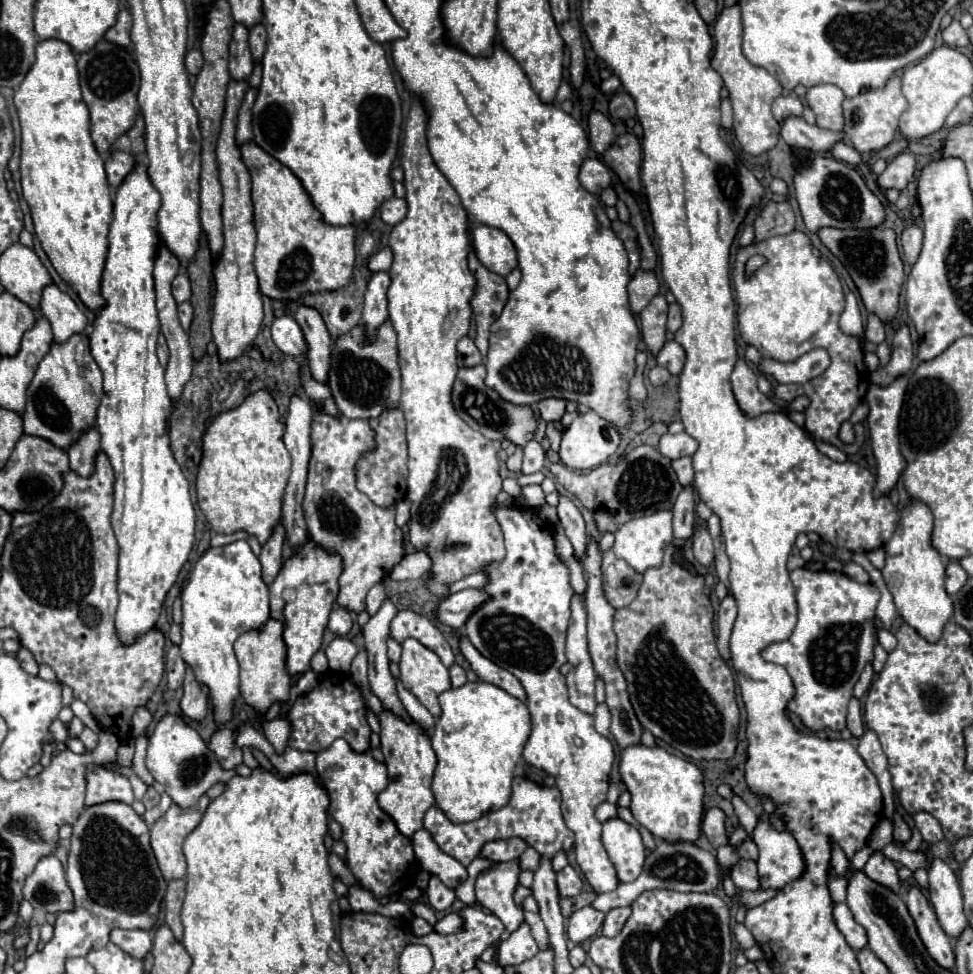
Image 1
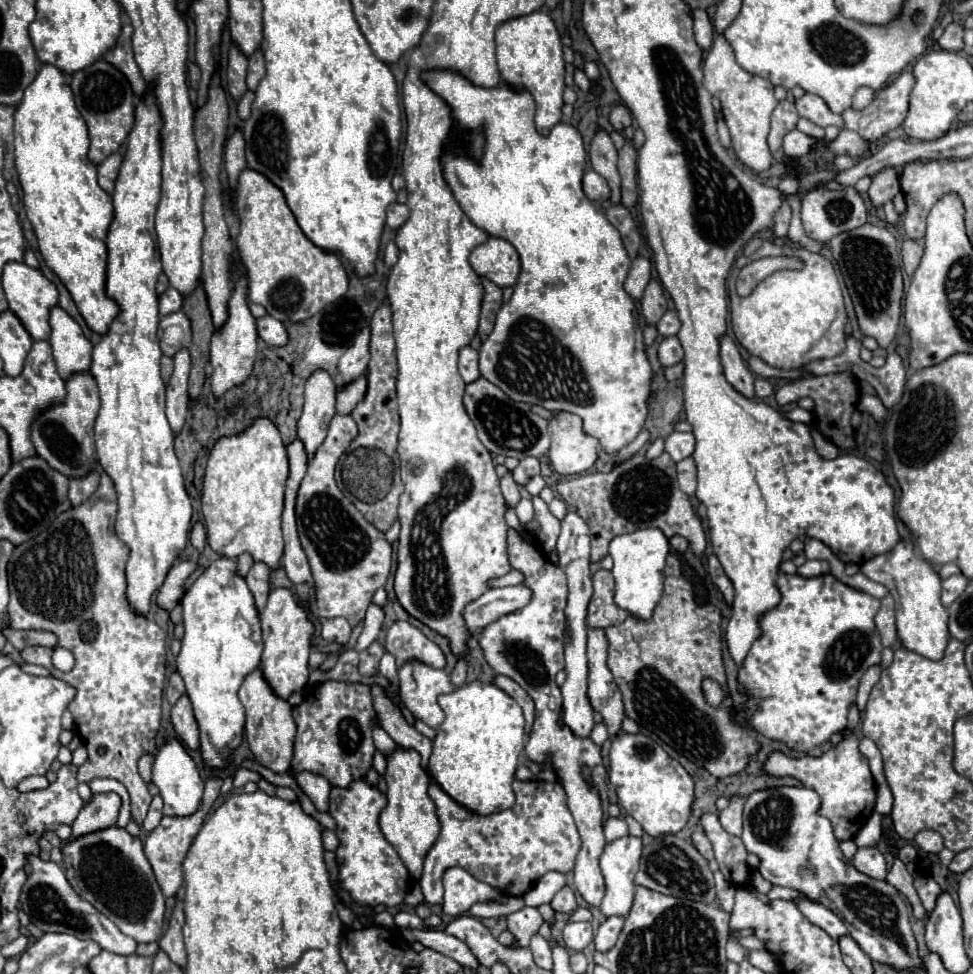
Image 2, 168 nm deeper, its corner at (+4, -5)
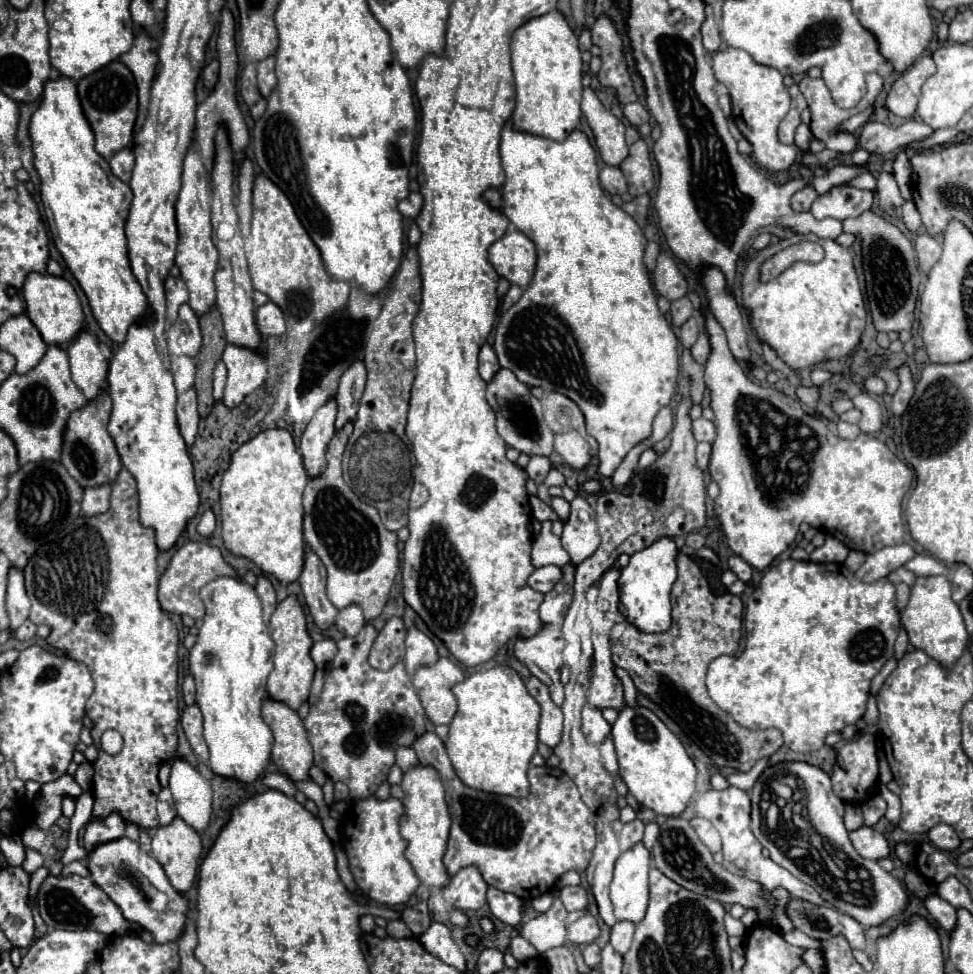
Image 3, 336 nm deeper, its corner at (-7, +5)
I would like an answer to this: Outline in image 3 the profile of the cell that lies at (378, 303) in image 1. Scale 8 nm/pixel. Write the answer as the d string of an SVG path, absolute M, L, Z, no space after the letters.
M353 360L351 366L343 372L341 380L339 380L339 388L337 388L337 430L347 422L353 420L357 416L357 408L359 408L359 400L363 394L367 382L367 368L363 364L363 360Z

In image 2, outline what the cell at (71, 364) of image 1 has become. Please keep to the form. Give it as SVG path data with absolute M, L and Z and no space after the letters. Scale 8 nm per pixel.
M82 372L74 374L66 380L66 402L44 410L38 420L32 424L32 442L40 458L44 458L50 468L58 470L68 478L84 478L90 470L98 466L96 450L94 450L94 420L100 410L100 396L98 386L92 374Z

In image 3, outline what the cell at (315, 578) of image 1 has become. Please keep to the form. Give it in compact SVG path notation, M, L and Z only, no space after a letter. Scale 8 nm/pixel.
M289 594L285 600L281 600L277 604L277 610L273 612L273 616L269 620L269 634L275 642L275 660L273 660L273 670L269 674L269 680L267 680L267 692L271 698L281 700L287 706L291 706L293 710L297 710L299 704L307 700L309 688L313 682L313 674L315 674L315 662L311 658L313 640L307 632L305 612L303 612L297 596Z

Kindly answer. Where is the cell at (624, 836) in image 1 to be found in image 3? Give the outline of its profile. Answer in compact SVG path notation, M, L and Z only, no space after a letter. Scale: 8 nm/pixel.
M643 842L633 844L615 862L615 876L611 882L611 902L617 920L641 922L649 902L647 872L651 868L651 854Z

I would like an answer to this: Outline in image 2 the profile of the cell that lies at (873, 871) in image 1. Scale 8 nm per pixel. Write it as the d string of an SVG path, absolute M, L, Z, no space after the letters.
M874 846L858 848L856 854L854 854L854 858L852 858L852 864L862 874L872 876L872 878L878 878L878 880L884 880L886 878L886 872L888 872L888 866L886 866L884 856Z

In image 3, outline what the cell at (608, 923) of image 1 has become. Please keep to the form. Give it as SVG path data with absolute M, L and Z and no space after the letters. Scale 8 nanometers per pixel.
M619 920L613 928L611 928L611 946L619 952L625 954L631 946L631 938L633 938L633 930L635 924L631 924L629 920Z

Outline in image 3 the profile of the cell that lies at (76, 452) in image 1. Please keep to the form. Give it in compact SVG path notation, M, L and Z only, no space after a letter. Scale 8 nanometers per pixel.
M101 484L99 488L85 488L85 496L81 502L81 510L85 516L95 516L103 514L109 508L109 496L111 496L111 486Z

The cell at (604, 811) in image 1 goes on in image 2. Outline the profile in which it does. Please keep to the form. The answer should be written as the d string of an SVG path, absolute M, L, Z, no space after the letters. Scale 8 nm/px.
M610 818L604 824L604 834L606 834L606 842L614 842L614 840L628 834L628 826L626 826L626 822L622 818Z

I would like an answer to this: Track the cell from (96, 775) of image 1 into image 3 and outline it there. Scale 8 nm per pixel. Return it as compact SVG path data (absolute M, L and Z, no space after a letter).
M113 812L105 818L93 818L87 824L83 838L85 838L87 850L91 850L101 842L109 842L121 836L125 836L125 820L117 812Z

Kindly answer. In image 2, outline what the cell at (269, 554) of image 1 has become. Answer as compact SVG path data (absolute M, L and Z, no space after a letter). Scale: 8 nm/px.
M256 562L250 572L246 574L246 584L254 596L254 602L256 602L256 610L262 612L264 606L266 606L266 600L268 600L268 592L270 592L270 586L268 586L268 578L270 578L270 568L262 562Z

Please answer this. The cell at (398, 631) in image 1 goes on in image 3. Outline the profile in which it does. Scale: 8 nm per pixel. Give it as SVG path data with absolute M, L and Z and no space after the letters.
M411 626L407 630L405 646L407 646L405 666L407 666L409 674L413 674L415 668L421 664L435 664L435 660L439 660L435 642L427 634L423 634L417 626Z

